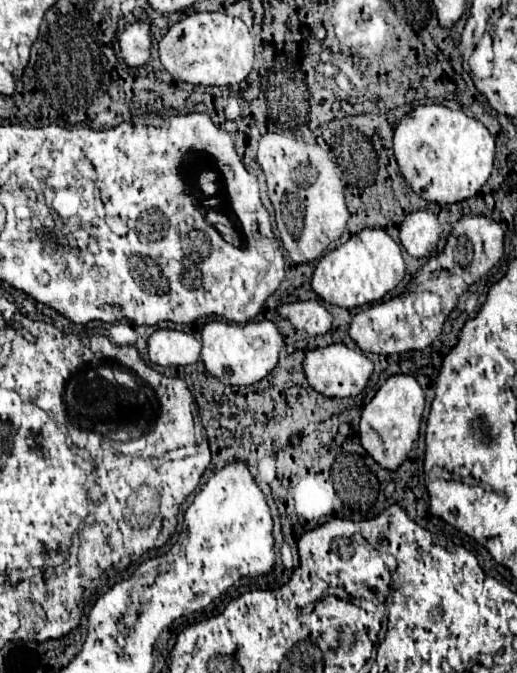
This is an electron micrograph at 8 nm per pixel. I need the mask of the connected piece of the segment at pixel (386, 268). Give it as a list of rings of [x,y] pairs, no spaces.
[[[365,228],[317,262],[311,278],[311,288],[327,304],[335,304],[341,308],[357,308],[381,300],[403,280],[403,276],[405,262],[401,256],[401,248],[385,230]]]

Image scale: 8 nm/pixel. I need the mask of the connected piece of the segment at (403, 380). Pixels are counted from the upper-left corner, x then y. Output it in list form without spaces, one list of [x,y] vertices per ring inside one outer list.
[[[395,374],[385,380],[385,384],[377,390],[373,400],[365,406],[359,424],[361,444],[377,464],[395,470],[407,458],[419,436],[423,408],[425,408],[425,392],[413,376]]]

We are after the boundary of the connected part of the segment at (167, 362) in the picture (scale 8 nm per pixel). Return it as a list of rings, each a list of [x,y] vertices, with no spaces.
[[[155,330],[147,342],[149,360],[159,366],[185,366],[199,360],[201,344],[181,330]]]

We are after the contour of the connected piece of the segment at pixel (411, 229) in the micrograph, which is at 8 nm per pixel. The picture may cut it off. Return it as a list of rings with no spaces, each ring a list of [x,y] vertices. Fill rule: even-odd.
[[[429,210],[409,214],[399,228],[401,246],[413,258],[425,258],[433,254],[439,236],[441,236],[441,224]]]

